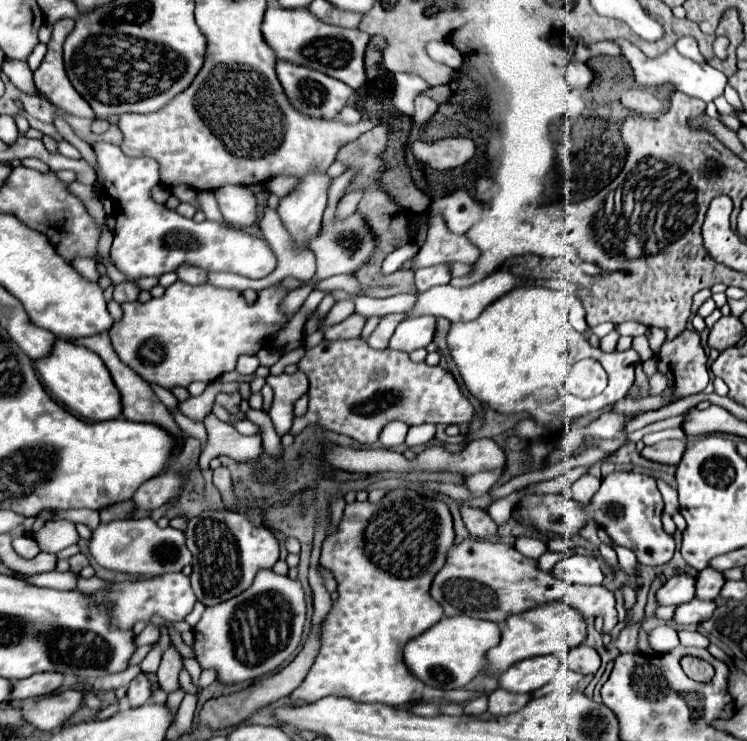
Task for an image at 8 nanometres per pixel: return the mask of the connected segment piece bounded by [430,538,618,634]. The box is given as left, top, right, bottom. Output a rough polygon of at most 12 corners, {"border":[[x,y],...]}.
{"border":[[468,538],[430,596],[444,616],[504,622],[564,600],[616,624],[614,594],[542,572],[516,548]]}

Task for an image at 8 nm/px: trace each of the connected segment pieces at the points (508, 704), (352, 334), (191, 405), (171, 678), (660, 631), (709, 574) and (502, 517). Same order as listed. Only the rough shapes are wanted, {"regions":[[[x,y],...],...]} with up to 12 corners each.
{"regions":[[[498,688],[488,698],[488,712],[512,714],[532,694],[512,696]],[[360,314],[348,316],[344,322],[324,326],[318,322],[326,340],[358,338],[366,324]],[[236,382],[206,386],[198,398],[178,404],[180,412],[192,420],[202,420],[214,404],[216,394],[239,391]],[[170,644],[162,652],[158,668],[158,684],[172,692],[178,684],[178,674],[184,668],[182,654]],[[668,625],[650,632],[650,646],[664,654],[678,646],[678,634]],[[704,568],[696,578],[696,598],[714,600],[726,578]],[[520,492],[494,502],[488,514],[496,524],[504,524],[512,516],[512,506]]]}

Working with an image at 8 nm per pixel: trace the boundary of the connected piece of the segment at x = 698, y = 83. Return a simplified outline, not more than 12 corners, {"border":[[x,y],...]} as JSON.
{"border":[[674,46],[646,58],[624,50],[640,86],[674,84],[713,102],[728,81],[722,72],[678,54]]}

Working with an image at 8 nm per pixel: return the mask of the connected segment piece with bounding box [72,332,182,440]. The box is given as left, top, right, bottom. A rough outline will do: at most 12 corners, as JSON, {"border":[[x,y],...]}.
{"border":[[108,332],[72,340],[100,354],[124,400],[124,418],[180,436],[170,410],[120,362]]}

